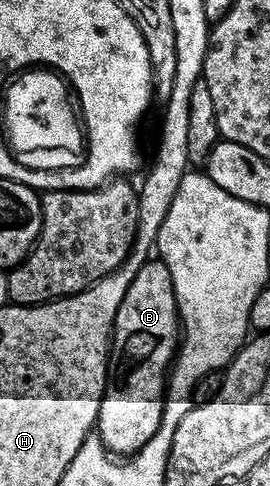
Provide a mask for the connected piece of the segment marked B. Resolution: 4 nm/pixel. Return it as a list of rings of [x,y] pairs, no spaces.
[[[159,260],[145,261],[138,276],[134,276],[112,324],[108,351],[111,385],[100,401],[94,427],[109,455],[137,454],[150,436],[158,432],[164,415],[166,375],[173,365],[181,338],[180,311],[176,308],[168,267]]]

